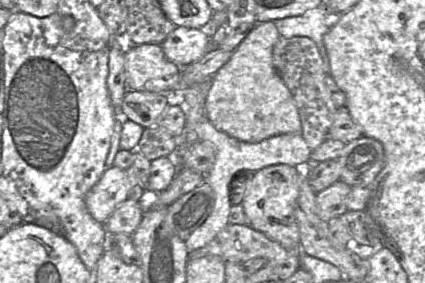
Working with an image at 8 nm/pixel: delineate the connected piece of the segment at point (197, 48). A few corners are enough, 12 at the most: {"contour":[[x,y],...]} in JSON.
{"contour":[[176,26],[161,46],[186,67],[210,51],[201,28]]}

